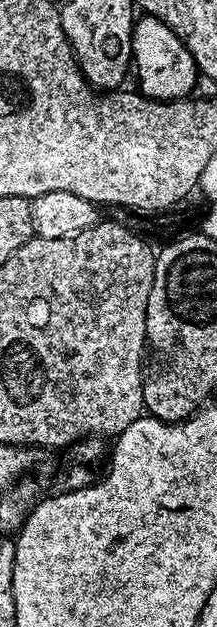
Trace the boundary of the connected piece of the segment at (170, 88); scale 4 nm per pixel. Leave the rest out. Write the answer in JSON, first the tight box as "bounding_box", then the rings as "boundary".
{"bounding_box":[131,16,201,99],"boundary":[[[143,16],[136,21],[135,29],[131,31],[131,57],[134,69],[139,69],[138,89],[147,98],[186,99],[201,77],[187,45],[160,18]]]}

